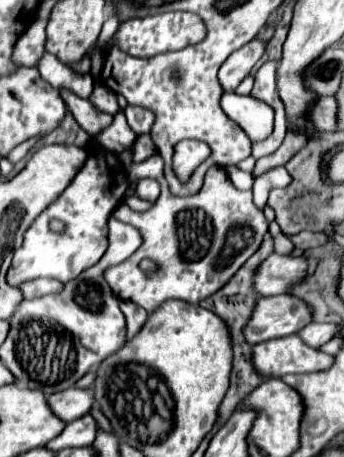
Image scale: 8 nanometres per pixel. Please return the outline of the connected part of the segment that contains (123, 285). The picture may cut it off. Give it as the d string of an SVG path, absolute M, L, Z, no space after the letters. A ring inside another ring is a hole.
M153 155L143 163L135 163L127 169L127 179L137 183L141 179L155 179L161 185L161 195L153 207L145 213L135 213L121 203L113 217L139 229L143 245L123 263L109 267L103 277L121 301L133 301L147 313L153 313L161 303L169 299L181 299L187 303L199 303L219 291L229 279L243 267L243 263L261 247L263 237L269 233L269 221L263 211L253 203L251 191L239 191L231 183L225 167L213 165L205 175L205 185L199 195L173 197L163 177L163 159ZM143 259L151 259L159 265L155 275L145 275L139 267Z

